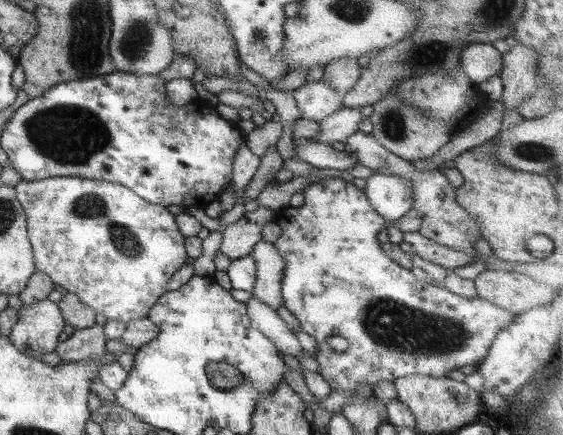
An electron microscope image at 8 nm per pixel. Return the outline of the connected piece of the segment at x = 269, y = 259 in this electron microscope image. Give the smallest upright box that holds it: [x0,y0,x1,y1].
[251,240,285,310]

